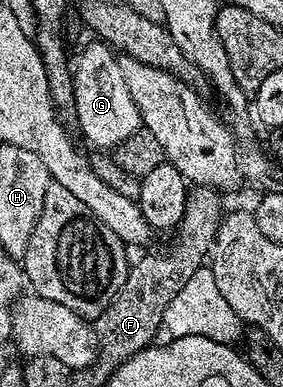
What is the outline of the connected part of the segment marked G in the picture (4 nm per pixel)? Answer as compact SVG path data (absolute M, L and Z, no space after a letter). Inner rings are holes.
M92 39L83 49L78 63L75 62L73 76L75 87L74 117L77 117L81 131L85 137L98 149L114 149L126 137L133 135L141 128L140 110L137 103L130 95L130 89L126 85L126 79L122 75L122 69L117 54L103 40Z

